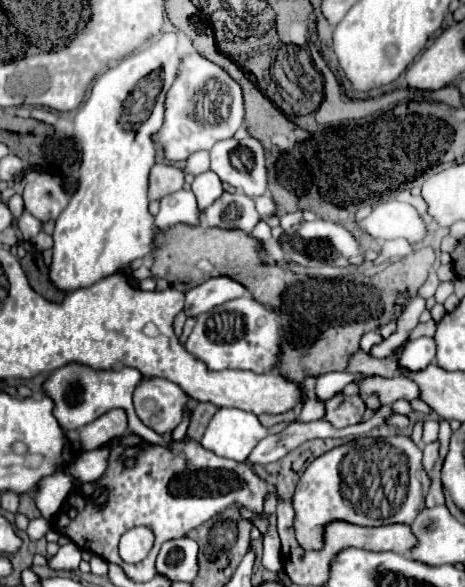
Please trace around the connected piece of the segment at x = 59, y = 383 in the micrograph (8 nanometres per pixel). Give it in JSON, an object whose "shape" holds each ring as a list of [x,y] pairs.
{"shape":[[[66,364],[64,368],[58,368],[42,382],[42,390],[48,398],[52,398],[54,416],[64,432],[78,430],[90,422],[94,422],[108,410],[122,408],[122,410],[126,410],[130,434],[136,434],[149,443],[168,446],[166,436],[157,434],[148,428],[136,415],[132,405],[132,392],[140,380],[142,380],[140,372],[130,366],[122,366],[122,370],[94,370],[84,364]]]}

